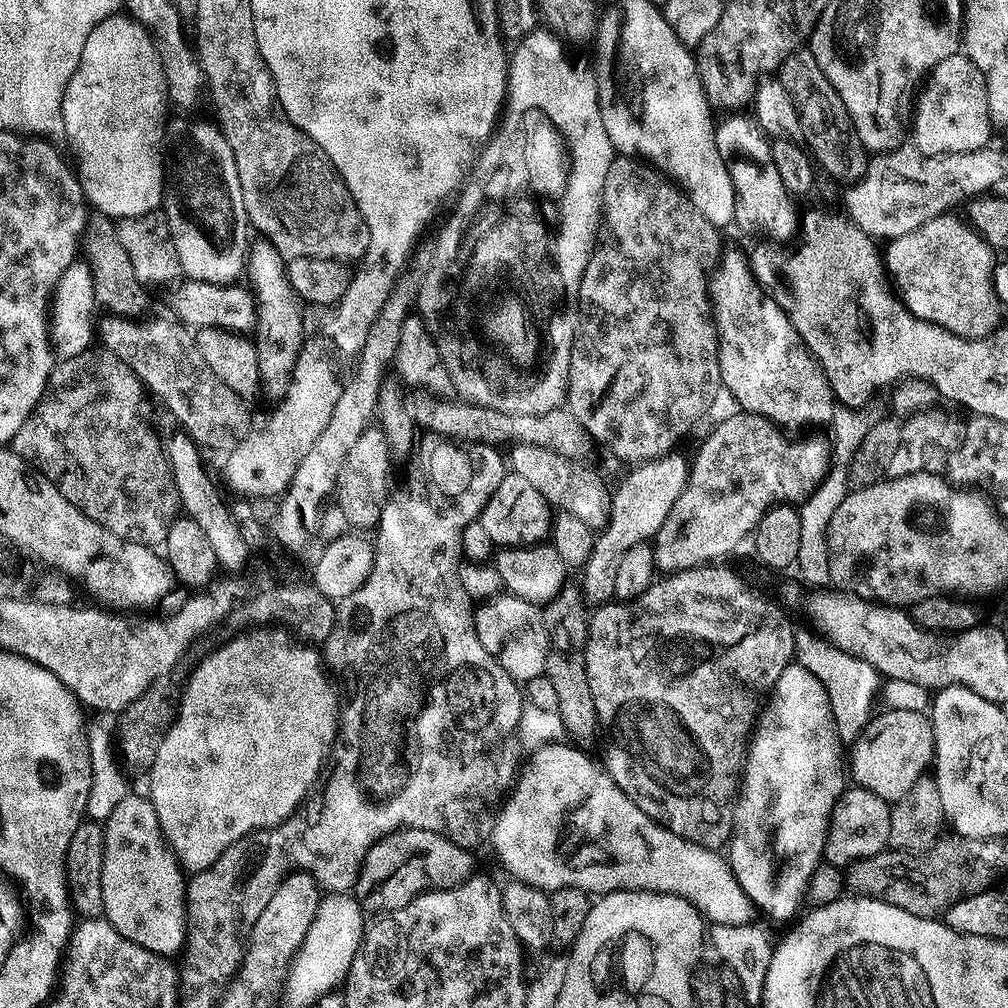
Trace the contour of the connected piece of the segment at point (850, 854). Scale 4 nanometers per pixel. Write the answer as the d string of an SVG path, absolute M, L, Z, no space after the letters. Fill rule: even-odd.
M845 787L828 819L828 837L824 840L823 859L829 864L847 866L855 860L885 851L889 847L891 813L892 804L878 798L878 794L870 794L870 790L865 788Z

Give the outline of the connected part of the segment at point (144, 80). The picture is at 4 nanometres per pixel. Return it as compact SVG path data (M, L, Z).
M127 14L107 16L102 22L90 30L90 38L86 38L86 46L82 46L82 58L70 78L62 98L62 122L64 123L63 139L68 139L72 152L76 155L74 171L80 182L80 189L84 191L84 199L89 205L96 207L99 215L109 218L132 218L137 214L144 214L147 208L152 208L161 203L164 190L164 169L162 167L162 128L160 123L164 120L164 102L166 103L166 85L162 62L158 58L158 50L152 45L152 35L142 25Z

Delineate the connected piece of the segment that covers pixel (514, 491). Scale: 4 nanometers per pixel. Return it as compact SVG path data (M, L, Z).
M509 471L502 482L498 482L498 490L490 494L486 506L480 511L478 526L490 537L493 545L500 548L522 548L547 541L553 523L554 512L546 498L542 498L542 494L538 494L538 490L534 490L534 486L530 486L522 474Z

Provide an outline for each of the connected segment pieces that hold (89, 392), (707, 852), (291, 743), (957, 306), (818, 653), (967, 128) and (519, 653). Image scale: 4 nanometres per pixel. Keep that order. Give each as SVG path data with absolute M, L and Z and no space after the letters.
M95 348L53 363L40 400L22 426L18 426L10 447L23 460L29 461L35 471L53 482L58 481L62 498L78 506L86 518L106 526L110 534L139 544L163 545L170 526L178 519L181 506L165 445L162 442L160 445L155 430L140 413L146 389L128 363L117 358L115 351L103 352Z
M551 742L549 744L541 744L539 748L535 749L535 751L529 755L532 756L529 760L527 757L527 759L523 761L522 767L519 769L510 791L507 793L506 799L499 805L499 808L501 807L500 813L498 813L498 808L490 824L492 848L496 851L497 858L504 863L504 868L509 872L507 874L509 877L520 880L523 884L529 884L535 888L542 888L549 894L558 891L559 888L581 888L583 892L589 894L607 894L609 892L665 892L666 894L674 894L678 898L686 898L686 902L693 904L693 906L700 911L700 915L704 917L705 921L711 922L712 924L742 926L743 924L751 924L757 919L756 915L758 915L758 909L756 905L753 904L752 899L744 893L742 886L738 886L738 878L734 878L732 865L728 863L727 859L725 859L719 851L710 848L702 848L674 834L669 828L663 828L656 820L649 818L649 816L616 785L611 775L609 775L605 769L603 772L603 770L584 752L587 751L581 750L579 747L573 746L568 742Z
M256 626L251 630L241 631L233 640L226 641L221 648L216 648L209 656L202 657L197 662L196 669L189 674L188 685L185 686L184 693L178 696L178 707L175 709L172 725L169 726L167 734L162 738L162 742L158 746L158 754L146 776L148 779L146 795L151 800L158 816L164 841L176 856L181 869L188 874L206 870L218 860L218 854L222 854L222 850L226 850L226 846L230 846L238 838L242 838L257 828L280 824L287 816L292 815L305 797L313 791L314 785L325 767L326 757L335 741L337 731L338 696L334 691L333 681L322 663L321 655L315 647L305 646L303 643L289 638L285 631L273 630L268 626Z
M956 214L936 216L886 248L886 272L905 306L922 320L931 320L967 340L979 340L1001 327L1002 304L994 287L990 247L971 224Z
M807 631L796 632L795 663L810 670L810 674L814 674L814 678L818 678L818 682L822 682L822 686L830 698L832 716L836 719L836 733L839 734L841 741L851 742L867 726L873 715L874 709L871 704L880 684L878 673L865 660L859 660L849 652L835 648L832 643L815 631Z
M953 54L932 67L919 89L916 117L910 120L911 143L923 156L969 152L989 147L994 126L988 117L984 79L969 56Z
M501 594L475 609L474 619L478 642L486 646L491 656L510 674L513 680L523 682L544 675L548 657L548 632L544 629L542 612L539 607L511 594Z

